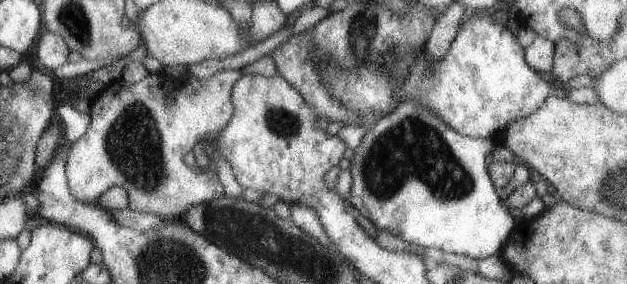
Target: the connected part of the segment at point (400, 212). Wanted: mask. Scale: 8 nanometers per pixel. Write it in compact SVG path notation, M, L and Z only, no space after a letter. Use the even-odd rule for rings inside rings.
M409 100L409 102L405 102L405 104L399 104L397 110L381 118L375 126L369 128L365 137L361 140L359 147L354 150L355 156L353 156L353 159L350 161L349 168L352 178L350 191L350 196L352 197L348 202L351 203L356 213L371 220L378 230L387 231L393 234L393 236L397 236L397 238L406 241L408 244L469 256L469 258L473 258L473 260L477 261L500 254L503 252L503 248L505 248L507 242L511 240L517 220L511 216L508 211L509 208L501 202L499 194L493 185L493 180L491 180L491 176L489 176L488 165L485 161L486 156L495 150L495 148L499 146L499 143L501 143L500 135L494 138L487 138L487 140L461 136L461 134L453 131L453 128L449 128L445 122L441 122L441 118L437 120L437 116L431 114L427 108L421 108L421 106L417 106L417 104Z

